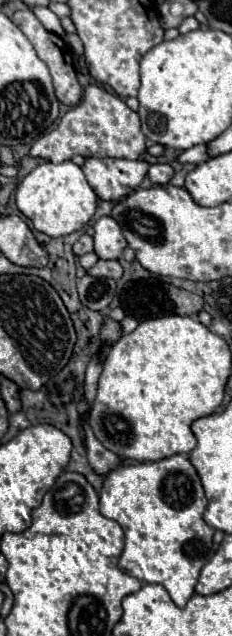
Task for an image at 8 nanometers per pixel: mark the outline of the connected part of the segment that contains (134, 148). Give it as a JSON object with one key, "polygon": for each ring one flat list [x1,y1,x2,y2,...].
{"polygon":[[92,83,84,89,78,105,72,105,60,119,60,123,44,133,30,149,30,157,40,157,52,163,68,161,72,155,96,155,96,157,124,157,138,159,146,151,146,137,140,131,138,113,132,111,122,97]]}

